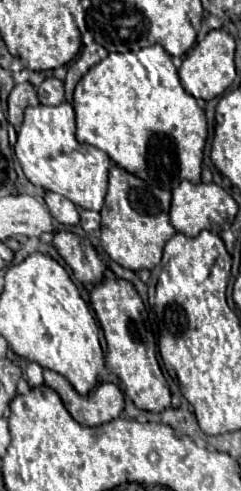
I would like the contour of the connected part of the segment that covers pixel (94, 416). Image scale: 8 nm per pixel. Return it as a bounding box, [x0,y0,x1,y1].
[43,369,125,427]

